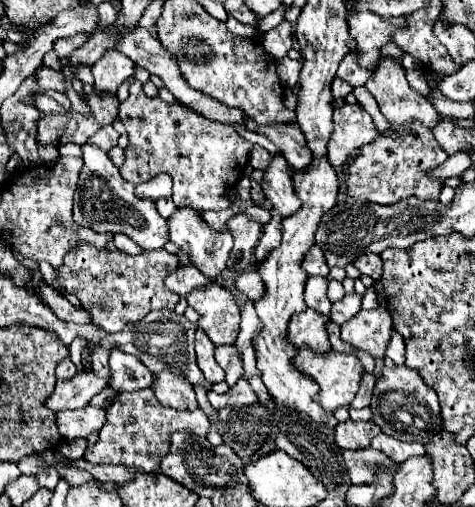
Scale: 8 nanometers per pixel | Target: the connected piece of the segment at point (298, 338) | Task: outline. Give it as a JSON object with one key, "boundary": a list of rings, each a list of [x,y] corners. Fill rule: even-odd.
{"boundary":[[[304,310],[300,314],[294,314],[290,320],[290,330],[288,338],[294,346],[304,346],[308,344],[316,354],[324,354],[332,350],[326,324],[330,320],[324,314],[318,314],[318,310]]]}

